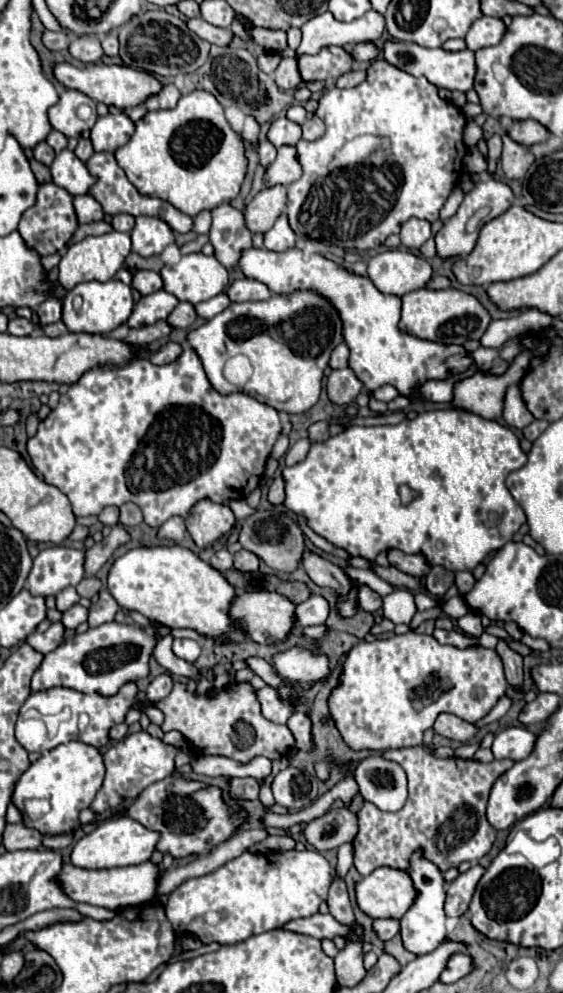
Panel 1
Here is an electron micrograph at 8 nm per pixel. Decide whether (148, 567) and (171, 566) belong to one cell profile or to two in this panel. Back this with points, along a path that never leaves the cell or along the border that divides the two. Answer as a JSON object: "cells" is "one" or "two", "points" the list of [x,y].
{"cells":"one","points":[[163,568]]}

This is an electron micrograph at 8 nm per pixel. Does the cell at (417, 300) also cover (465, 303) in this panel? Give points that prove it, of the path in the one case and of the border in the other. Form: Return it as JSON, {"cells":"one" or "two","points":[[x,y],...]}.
{"cells":"one","points":[[441,302]]}

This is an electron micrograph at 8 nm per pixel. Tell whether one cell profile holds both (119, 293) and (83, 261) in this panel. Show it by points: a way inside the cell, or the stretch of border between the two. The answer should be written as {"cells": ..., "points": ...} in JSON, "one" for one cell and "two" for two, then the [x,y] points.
{"cells":"two","points":[[66,293],[72,291],[80,283],[90,281],[106,282],[114,278]]}

